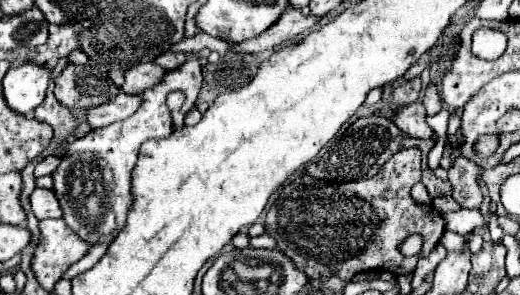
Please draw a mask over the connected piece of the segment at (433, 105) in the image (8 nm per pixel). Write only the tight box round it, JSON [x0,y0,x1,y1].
[422,84,442,116]

